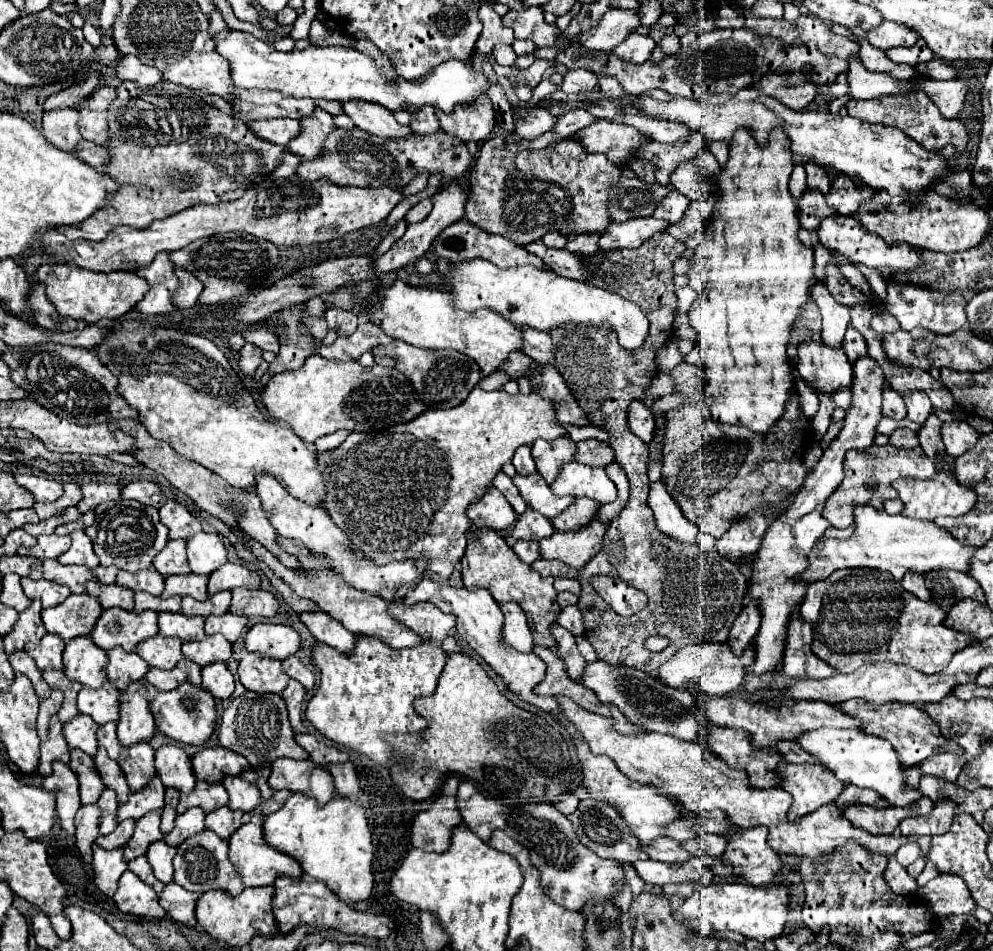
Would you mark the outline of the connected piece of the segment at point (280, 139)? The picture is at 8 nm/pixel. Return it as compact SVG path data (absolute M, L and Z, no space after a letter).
M270 118L270 120L254 120L254 122L248 122L248 128L264 138L264 140L270 140L278 146L286 146L294 136L298 136L302 132L302 126L300 126L300 120L292 120L292 118Z

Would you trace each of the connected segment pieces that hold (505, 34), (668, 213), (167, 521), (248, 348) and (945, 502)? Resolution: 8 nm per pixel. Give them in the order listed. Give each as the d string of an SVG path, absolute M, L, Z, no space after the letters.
M484 2L478 10L478 16L482 20L482 32L480 32L480 38L476 42L476 50L480 54L488 54L498 42L512 44L512 38L510 38L512 28L506 28L502 24L502 18L494 12L492 4Z
M672 188L670 196L666 196L666 198L662 200L662 204L656 208L654 216L656 216L656 218L662 218L662 220L666 220L666 222L670 222L670 224L676 224L676 222L684 216L688 204L690 204L690 200L686 200L686 196L682 196L680 192L676 192L676 190Z
M166 500L160 506L160 522L170 530L170 538L190 538L192 534L200 532L200 522L178 502Z
M246 342L240 350L240 368L244 374L252 376L256 372L256 368L260 366L262 362L262 350L250 342Z
M936 472L936 476L930 480L896 480L894 490L904 504L902 514L918 516L918 520L934 520L938 516L964 516L976 504L974 490L958 486L956 478L944 472Z

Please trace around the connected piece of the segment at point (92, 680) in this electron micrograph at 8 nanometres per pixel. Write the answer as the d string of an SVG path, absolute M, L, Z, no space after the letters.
M78 636L66 642L64 648L64 672L70 680L84 686L98 688L106 680L102 668L106 664L106 652L100 650L88 636Z

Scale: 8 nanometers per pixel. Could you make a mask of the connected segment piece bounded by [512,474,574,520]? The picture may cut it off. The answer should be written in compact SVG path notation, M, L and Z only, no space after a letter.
M516 474L512 480L514 480L516 488L520 490L522 498L526 500L526 504L550 520L554 516L558 516L560 512L564 512L574 502L574 498L570 498L570 496L552 494L550 486L538 474L532 474L532 476Z

